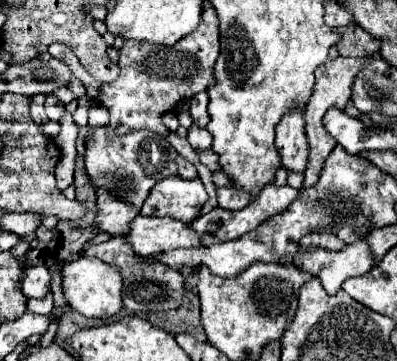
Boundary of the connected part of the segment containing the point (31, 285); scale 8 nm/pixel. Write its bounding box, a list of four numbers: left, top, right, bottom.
[22,266,50,298]

